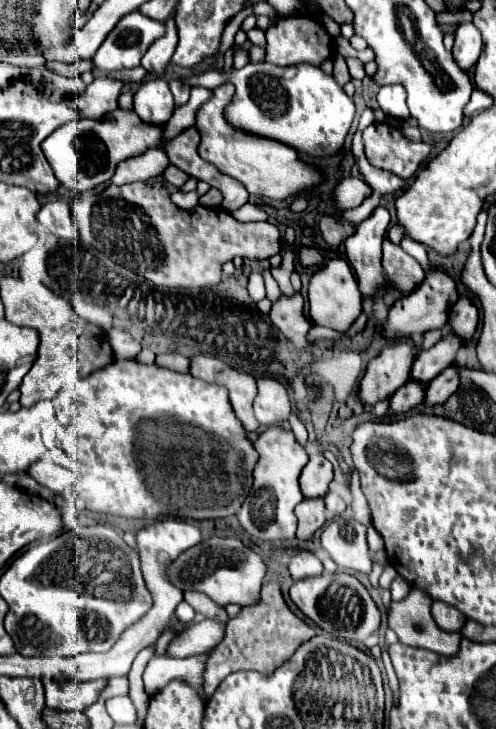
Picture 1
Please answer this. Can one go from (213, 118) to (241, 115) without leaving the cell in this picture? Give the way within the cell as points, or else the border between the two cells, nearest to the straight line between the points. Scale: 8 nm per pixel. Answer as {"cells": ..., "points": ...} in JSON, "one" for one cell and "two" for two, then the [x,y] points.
{"cells":"two","points":[[212,91],[223,83],[231,82],[234,85],[235,94],[224,108],[225,121],[236,130],[273,140]]}

